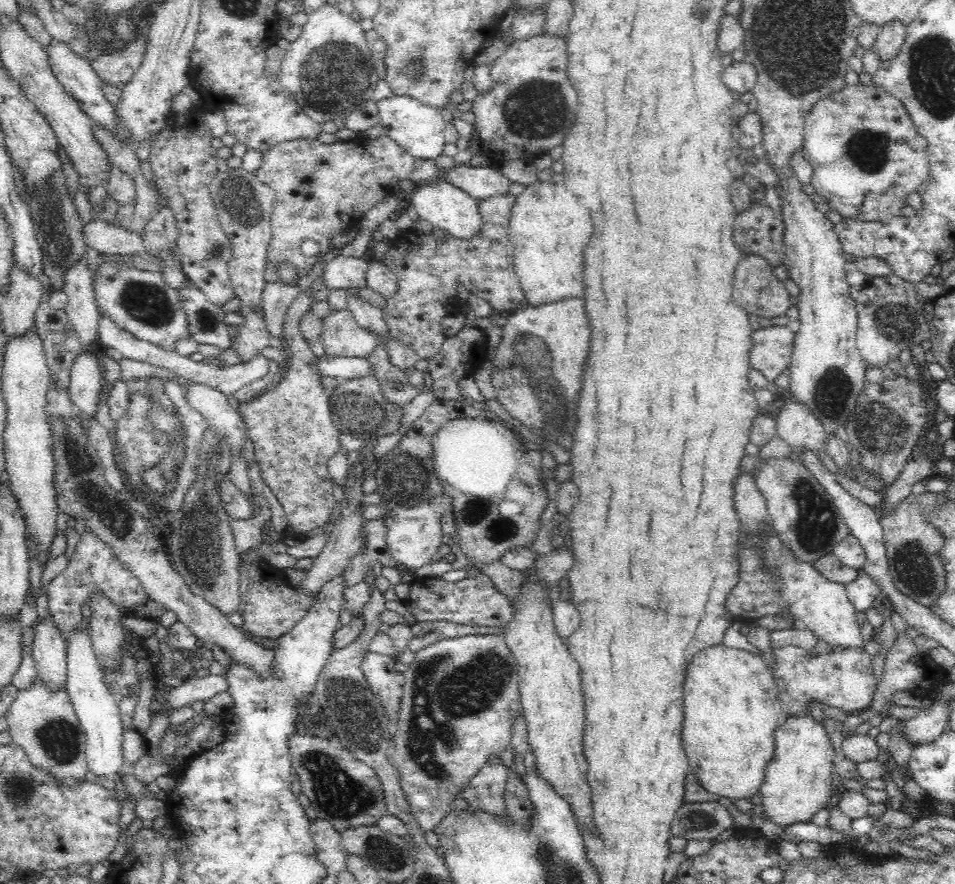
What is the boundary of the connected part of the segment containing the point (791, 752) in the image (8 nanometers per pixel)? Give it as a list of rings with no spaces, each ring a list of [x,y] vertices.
[[[792,716],[777,724],[775,728],[776,752],[772,764],[765,770],[764,784],[760,788],[759,801],[764,805],[764,816],[784,828],[792,824],[809,822],[814,814],[827,806],[831,798],[832,773],[834,772],[834,756],[832,742],[822,722],[808,716]]]

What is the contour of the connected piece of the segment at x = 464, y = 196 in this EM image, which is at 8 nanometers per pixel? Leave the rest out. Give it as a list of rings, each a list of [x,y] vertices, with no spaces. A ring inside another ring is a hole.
[[[448,181],[422,183],[420,188],[414,189],[414,194],[410,194],[407,203],[414,206],[420,219],[430,222],[440,230],[446,230],[450,236],[468,240],[481,232],[481,216],[477,200]]]

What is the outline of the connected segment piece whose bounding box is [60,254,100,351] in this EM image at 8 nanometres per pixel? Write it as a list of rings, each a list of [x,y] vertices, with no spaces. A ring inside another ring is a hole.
[[[84,254],[72,269],[67,270],[64,287],[60,289],[68,298],[65,312],[76,329],[84,351],[92,349],[94,342],[99,339],[100,315],[95,306],[93,280],[94,273],[89,268],[87,255]]]

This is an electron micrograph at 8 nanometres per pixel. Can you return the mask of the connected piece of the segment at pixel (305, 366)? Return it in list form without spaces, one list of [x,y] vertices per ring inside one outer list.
[[[302,292],[286,312],[283,335],[292,348],[292,364],[286,378],[278,388],[252,402],[244,402],[240,408],[246,420],[247,434],[254,442],[253,460],[259,468],[260,478],[282,505],[290,530],[303,536],[325,525],[334,512],[336,501],[332,497],[333,484],[327,462],[342,450],[338,440],[341,433],[332,421],[329,399],[324,394],[318,369],[314,367],[318,360],[310,352],[299,328],[301,319],[309,313],[313,303],[314,298]]]

